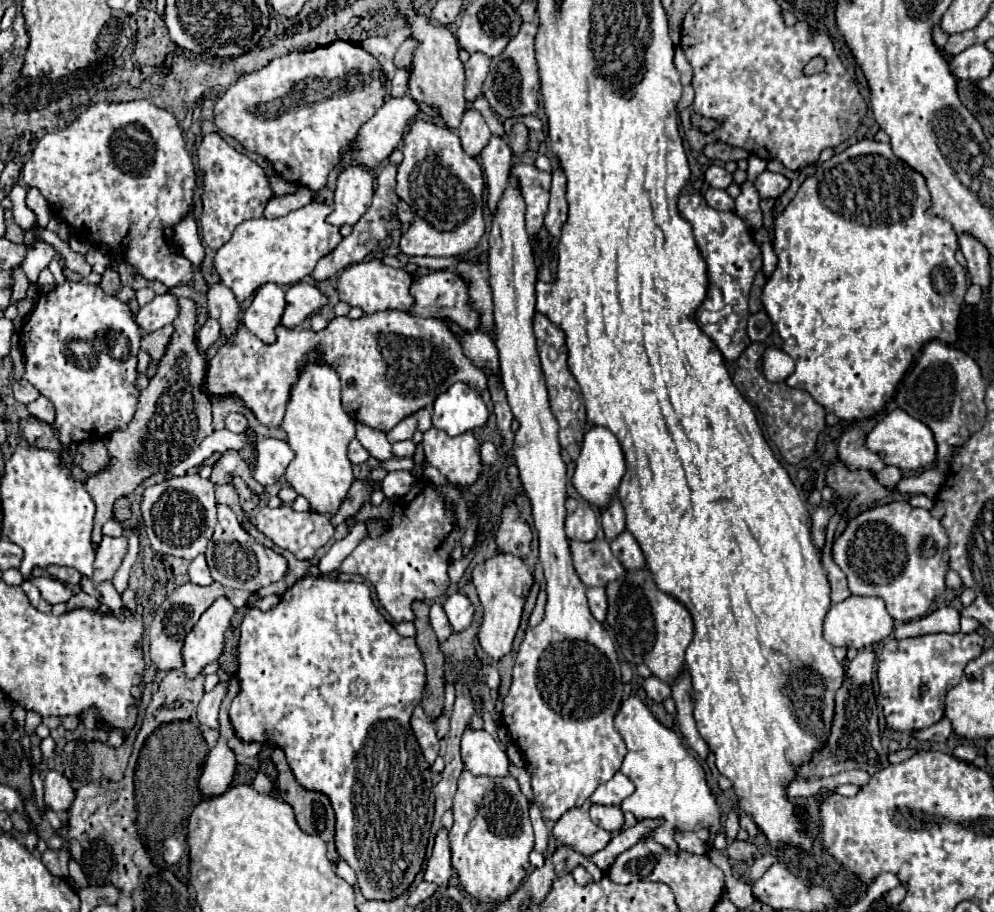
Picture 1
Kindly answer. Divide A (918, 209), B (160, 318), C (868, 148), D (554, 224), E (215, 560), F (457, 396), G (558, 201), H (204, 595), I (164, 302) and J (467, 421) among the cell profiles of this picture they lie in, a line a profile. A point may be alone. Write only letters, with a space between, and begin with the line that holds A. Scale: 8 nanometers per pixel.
A C
B I
D G
E
F J
H

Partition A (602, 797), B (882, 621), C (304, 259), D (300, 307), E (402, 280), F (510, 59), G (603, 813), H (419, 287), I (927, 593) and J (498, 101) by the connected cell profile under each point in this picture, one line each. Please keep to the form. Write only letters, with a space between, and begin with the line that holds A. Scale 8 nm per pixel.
A
B
C
D
E
F J
G
H
I

